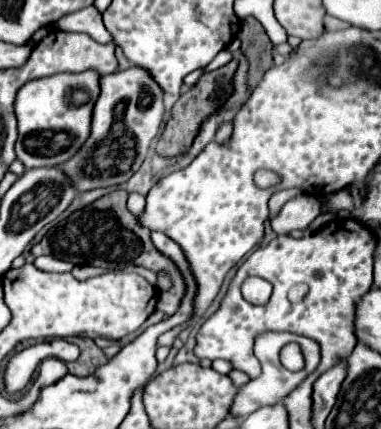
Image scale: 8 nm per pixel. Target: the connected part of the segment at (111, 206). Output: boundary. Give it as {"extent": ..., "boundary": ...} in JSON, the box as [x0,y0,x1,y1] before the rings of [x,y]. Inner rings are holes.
{"extent":[31,189,185,315],"boundary":[[[117,189],[117,191],[97,199],[95,203],[71,213],[65,221],[61,221],[53,229],[49,229],[45,233],[45,237],[37,245],[31,247],[31,253],[33,253],[33,257],[53,255],[53,257],[65,259],[73,265],[95,265],[95,267],[103,267],[107,271],[121,271],[127,263],[151,269],[155,273],[161,273],[161,269],[165,269],[165,273],[169,273],[169,277],[173,277],[173,289],[169,289],[169,293],[159,295],[157,309],[161,309],[165,315],[173,315],[177,311],[181,295],[185,293],[183,277],[177,271],[177,267],[173,265],[173,261],[169,261],[155,249],[155,245],[151,241],[151,231],[145,229],[143,225],[139,225],[139,221],[127,211],[127,207],[125,207],[127,197],[129,197],[127,191]]]}

